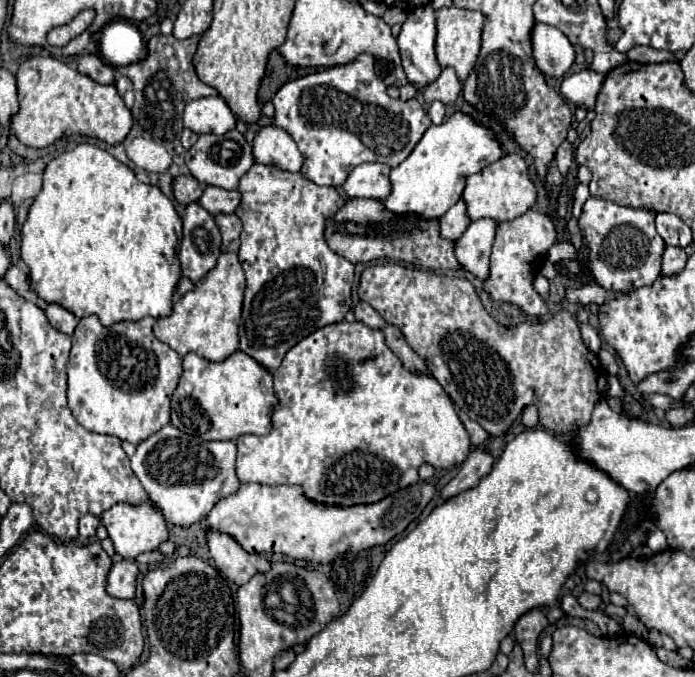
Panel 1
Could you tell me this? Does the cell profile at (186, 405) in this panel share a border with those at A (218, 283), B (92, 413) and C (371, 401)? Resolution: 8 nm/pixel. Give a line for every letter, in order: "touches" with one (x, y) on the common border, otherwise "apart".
A: touches (209, 359)
B: touches (174, 390)
C: touches (271, 415)

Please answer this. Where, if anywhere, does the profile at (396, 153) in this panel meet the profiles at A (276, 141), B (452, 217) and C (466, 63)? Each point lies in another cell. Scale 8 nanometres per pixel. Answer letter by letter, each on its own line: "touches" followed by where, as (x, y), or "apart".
A: touches (294, 141)
B: apart
C: apart

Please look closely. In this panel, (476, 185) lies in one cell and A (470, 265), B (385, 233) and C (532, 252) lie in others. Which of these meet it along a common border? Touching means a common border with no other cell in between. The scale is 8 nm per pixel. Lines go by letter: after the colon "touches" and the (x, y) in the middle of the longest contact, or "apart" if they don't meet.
A: touches (486, 217)
B: apart
C: touches (515, 217)

